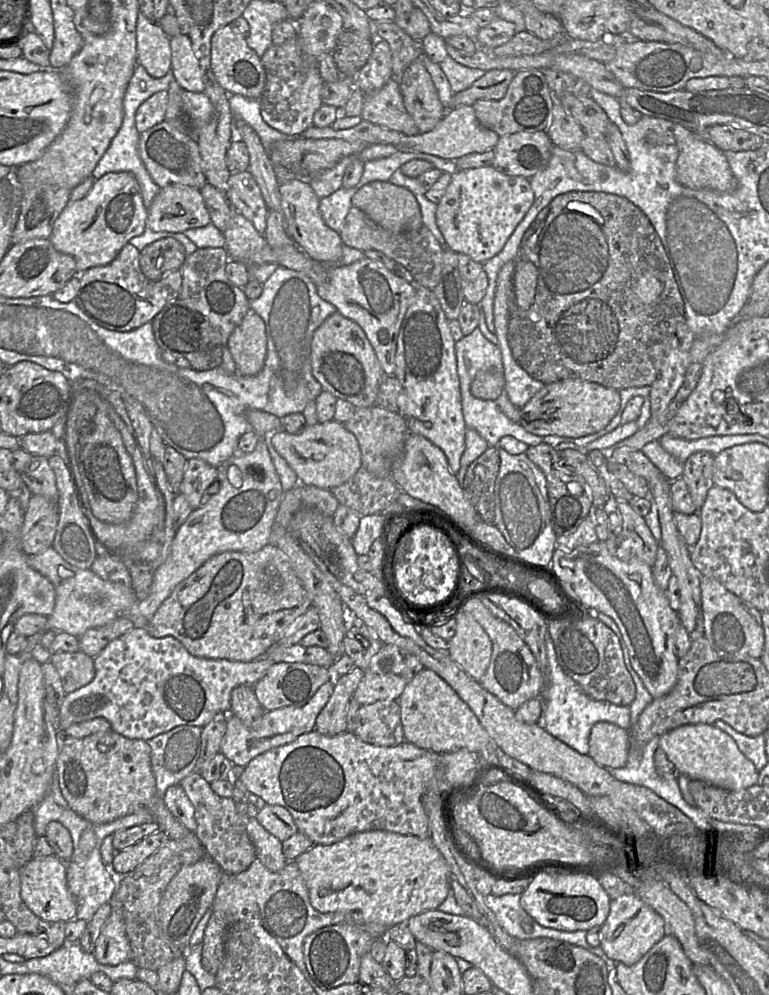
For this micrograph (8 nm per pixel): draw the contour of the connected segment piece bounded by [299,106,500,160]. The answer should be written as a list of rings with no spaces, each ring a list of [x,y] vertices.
[[[472,106],[447,109],[447,113],[433,130],[413,136],[407,136],[364,120],[356,126],[344,130],[335,130],[331,126],[322,128],[311,126],[305,129],[299,136],[306,139],[335,138],[344,141],[363,141],[370,145],[390,144],[399,151],[422,152],[450,160],[457,160],[471,153],[494,150],[500,138],[498,134],[483,127],[478,122]]]

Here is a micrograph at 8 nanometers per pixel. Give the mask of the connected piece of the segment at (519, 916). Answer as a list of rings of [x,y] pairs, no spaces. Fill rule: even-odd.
[[[520,894],[484,896],[485,905],[492,911],[498,924],[515,939],[551,938],[583,947],[599,956],[607,965],[608,971],[618,962],[608,958],[600,946],[592,947],[586,940],[587,931],[563,931],[541,926],[532,919],[520,905]]]

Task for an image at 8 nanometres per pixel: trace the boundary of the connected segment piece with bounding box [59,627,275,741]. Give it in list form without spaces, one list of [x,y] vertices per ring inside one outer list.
[[[144,627],[132,628],[112,640],[93,659],[94,679],[63,699],[60,728],[105,718],[116,733],[145,741],[179,726],[203,728],[218,716],[229,716],[233,689],[241,685],[253,687],[275,664],[268,658],[237,662],[195,657],[177,639],[154,638]]]

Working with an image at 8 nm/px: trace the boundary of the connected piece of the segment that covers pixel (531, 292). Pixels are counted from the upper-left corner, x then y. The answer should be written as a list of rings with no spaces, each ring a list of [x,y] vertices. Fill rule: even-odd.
[[[516,260],[513,275],[513,290],[517,305],[527,310],[533,304],[537,289],[538,269],[530,261]]]

